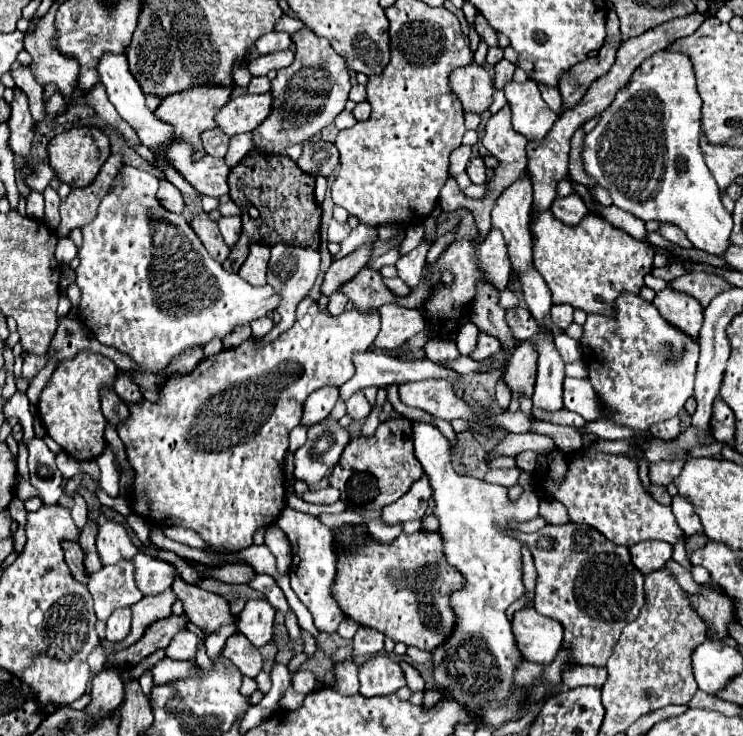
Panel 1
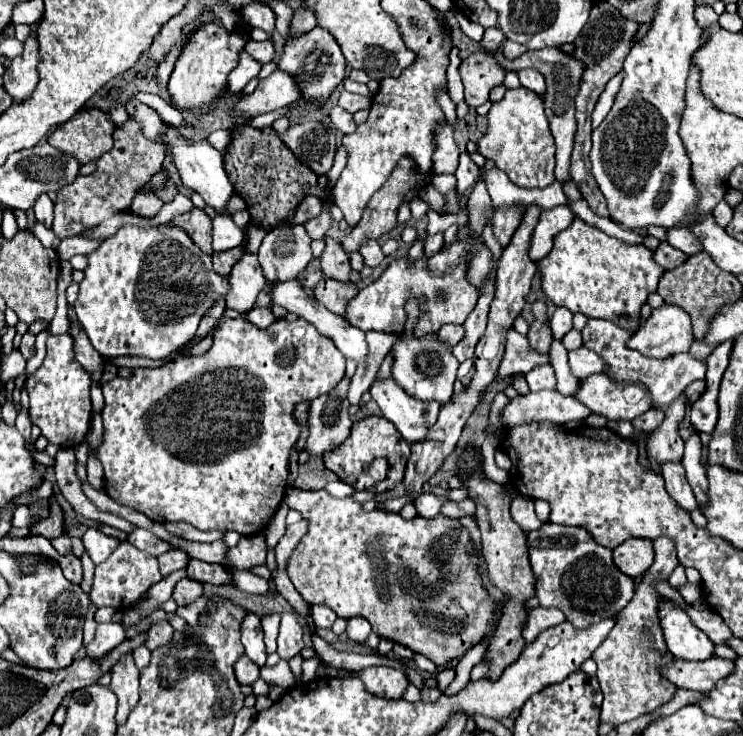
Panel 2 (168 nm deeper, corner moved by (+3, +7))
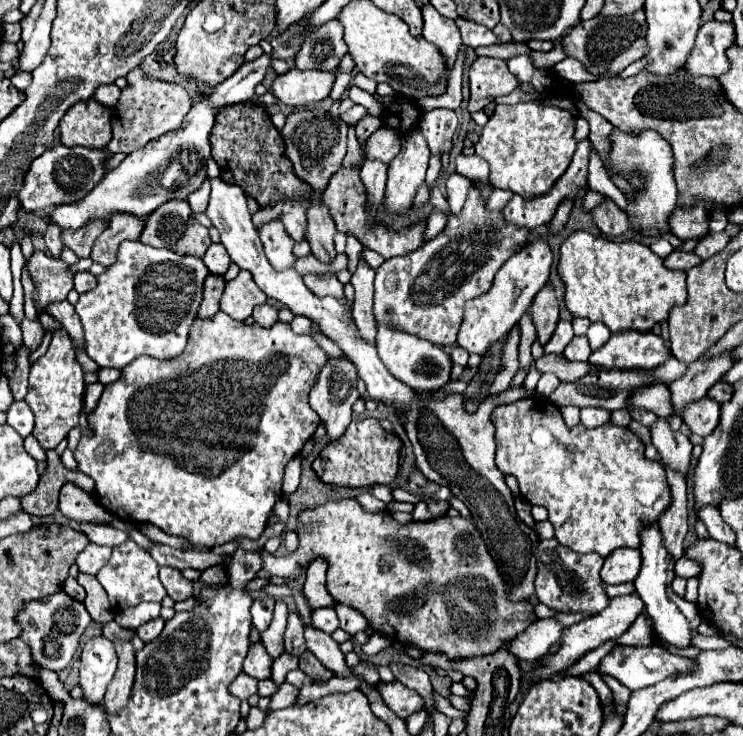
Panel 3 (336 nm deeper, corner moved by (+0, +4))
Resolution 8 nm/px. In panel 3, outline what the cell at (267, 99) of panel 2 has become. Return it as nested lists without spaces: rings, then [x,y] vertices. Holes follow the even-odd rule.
[[[291,68],[279,74],[271,84],[271,94],[287,106],[307,106],[329,96],[335,76],[331,72],[319,70],[297,70]]]

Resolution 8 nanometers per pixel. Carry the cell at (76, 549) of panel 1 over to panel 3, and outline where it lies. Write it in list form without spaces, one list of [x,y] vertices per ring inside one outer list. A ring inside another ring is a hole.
[[[47,450],[47,462],[47,472],[41,476],[35,492],[21,498],[23,510],[29,515],[45,517],[53,514],[58,509],[59,490],[65,482],[76,483],[87,493],[93,492],[94,481],[83,472],[67,470],[55,450]]]

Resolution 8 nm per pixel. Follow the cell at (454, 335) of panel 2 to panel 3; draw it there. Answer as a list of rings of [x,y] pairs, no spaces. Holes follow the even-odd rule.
[[[545,236],[529,242],[527,246],[523,246],[523,250],[515,252],[515,256],[511,256],[497,272],[491,290],[465,304],[465,318],[457,334],[457,344],[471,354],[483,354],[489,344],[501,340],[513,328],[513,324],[517,324],[519,318],[529,310],[535,294],[545,286],[551,272],[551,262],[553,254]]]

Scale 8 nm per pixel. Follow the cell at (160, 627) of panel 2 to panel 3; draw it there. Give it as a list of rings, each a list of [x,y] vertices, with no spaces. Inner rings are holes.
[[[155,618],[155,620],[149,620],[147,624],[139,626],[139,628],[137,628],[137,636],[139,636],[145,644],[149,644],[151,640],[155,640],[155,638],[159,636],[159,632],[163,632],[163,628],[165,628],[165,620],[163,620],[163,618]]]

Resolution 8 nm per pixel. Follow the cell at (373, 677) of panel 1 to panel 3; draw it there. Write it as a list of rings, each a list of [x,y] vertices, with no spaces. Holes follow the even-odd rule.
[[[397,680],[395,682],[379,682],[379,692],[381,692],[383,702],[403,720],[423,708],[423,698],[415,690],[407,688],[405,684],[401,684]]]

